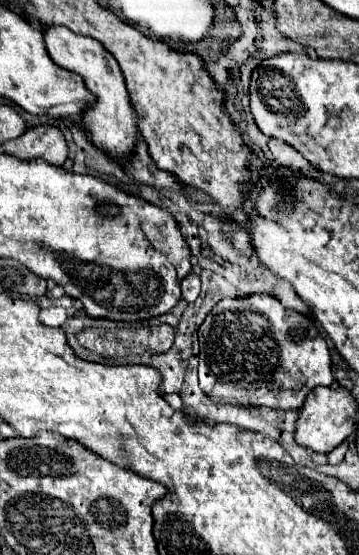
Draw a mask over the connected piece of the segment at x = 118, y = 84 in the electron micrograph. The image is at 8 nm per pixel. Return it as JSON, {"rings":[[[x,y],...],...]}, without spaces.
{"rings":[[[44,26],[42,34],[44,34],[44,42],[46,42],[46,50],[48,50],[50,58],[58,66],[80,74],[84,78],[88,90],[94,96],[98,96],[96,106],[86,110],[84,118],[80,120],[80,124],[90,134],[90,140],[96,146],[102,146],[104,152],[114,162],[124,164],[134,152],[138,124],[134,118],[134,110],[132,110],[132,104],[130,104],[130,98],[126,92],[126,84],[124,84],[124,76],[120,72],[118,62],[114,60],[114,56],[110,52],[106,52],[106,48],[98,40],[84,38],[64,26]]]}

